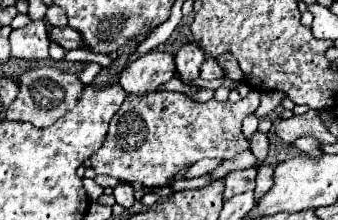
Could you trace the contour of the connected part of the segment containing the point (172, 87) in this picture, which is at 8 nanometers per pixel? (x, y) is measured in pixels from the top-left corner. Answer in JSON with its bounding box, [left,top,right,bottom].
[158,77,200,95]

